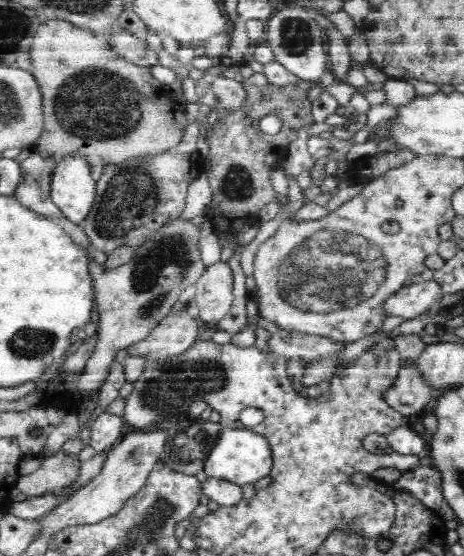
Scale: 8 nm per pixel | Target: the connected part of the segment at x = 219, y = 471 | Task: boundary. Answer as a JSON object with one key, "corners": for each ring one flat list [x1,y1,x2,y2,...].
{"corners":[[223,428,214,444,204,463,204,471,208,478,214,477,243,487,247,484,253,485,261,478,271,475,274,463,270,445,265,437,253,432,251,428]]}

